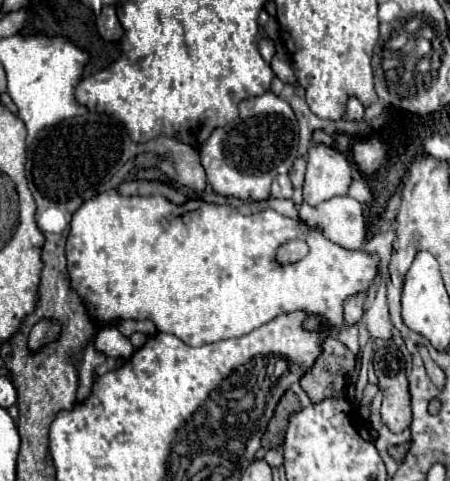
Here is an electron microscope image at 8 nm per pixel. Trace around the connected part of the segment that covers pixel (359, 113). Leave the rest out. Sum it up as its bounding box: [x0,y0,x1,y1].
[347,97,365,121]

